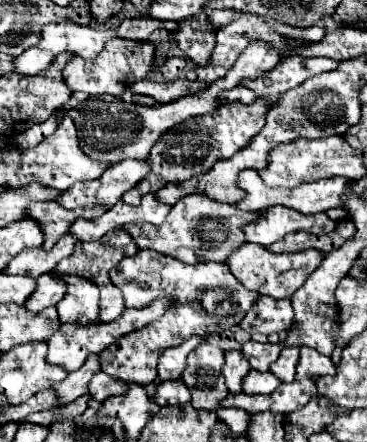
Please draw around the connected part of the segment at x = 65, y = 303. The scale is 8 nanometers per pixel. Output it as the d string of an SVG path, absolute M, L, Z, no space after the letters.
M53 272L55 276L61 276L65 282L67 282L67 294L65 298L57 304L57 312L59 312L59 318L63 324L75 324L75 326L89 326L89 324L97 324L99 322L99 298L97 298L97 290L95 286L91 286L91 282L87 282L85 278L79 278L79 276L69 276L69 274L57 274Z

